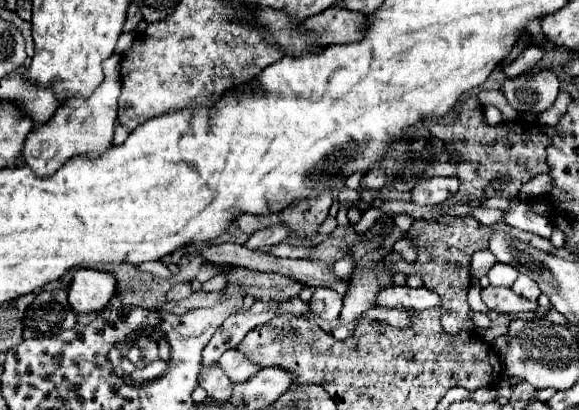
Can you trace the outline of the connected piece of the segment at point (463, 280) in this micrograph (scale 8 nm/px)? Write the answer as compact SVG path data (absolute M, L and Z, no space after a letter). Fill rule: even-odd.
M437 216L431 220L415 220L413 226L407 232L407 238L413 242L413 246L417 248L417 260L415 264L409 264L401 258L399 252L389 252L385 256L385 264L389 268L389 272L399 272L405 276L419 276L423 280L423 286L431 292L437 292L441 298L441 324L443 330L447 334L457 334L457 332L473 332L475 324L471 320L471 308L469 308L467 295L471 285L471 274L469 274L469 262L471 256L477 250L485 250L489 246L489 238L493 232L507 232L513 238L527 242L529 246L543 250L543 252L551 252L553 244L545 238L533 236L531 232L523 232L523 230L513 230L509 226L505 226L503 222L495 222L493 226L485 226L481 224L477 218L473 216Z

